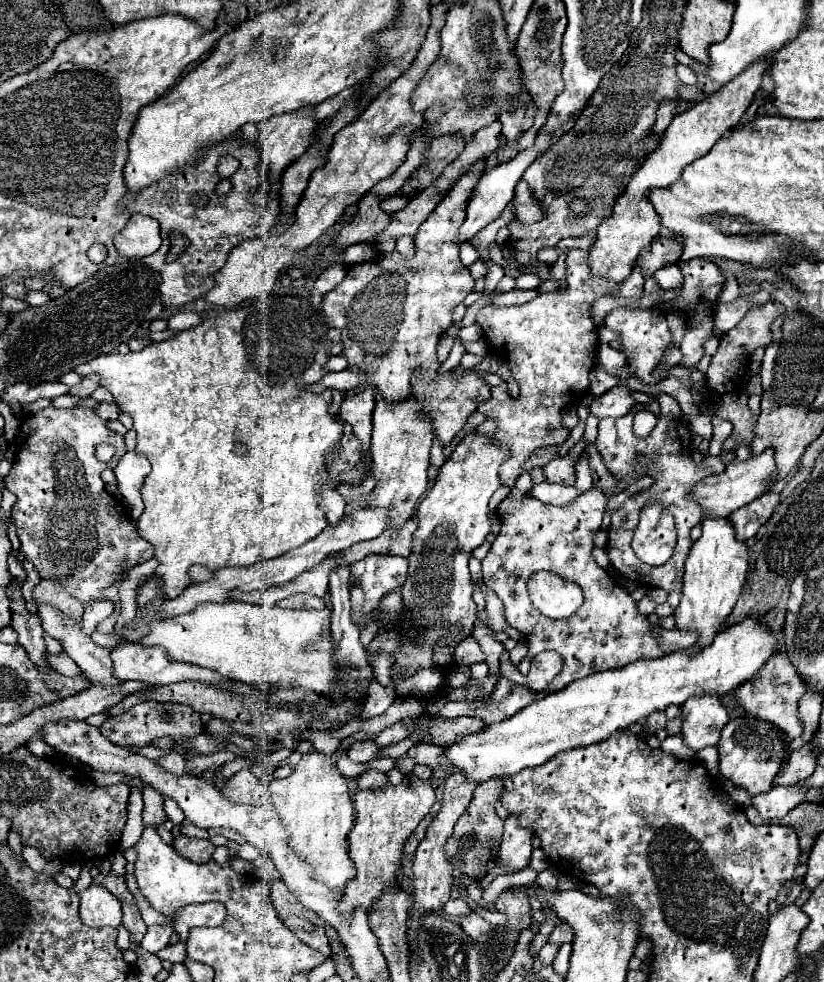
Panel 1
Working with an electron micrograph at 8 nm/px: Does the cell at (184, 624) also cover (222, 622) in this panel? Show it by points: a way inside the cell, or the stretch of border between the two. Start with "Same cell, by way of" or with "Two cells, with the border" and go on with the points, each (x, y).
Same cell, by way of (203, 623)

